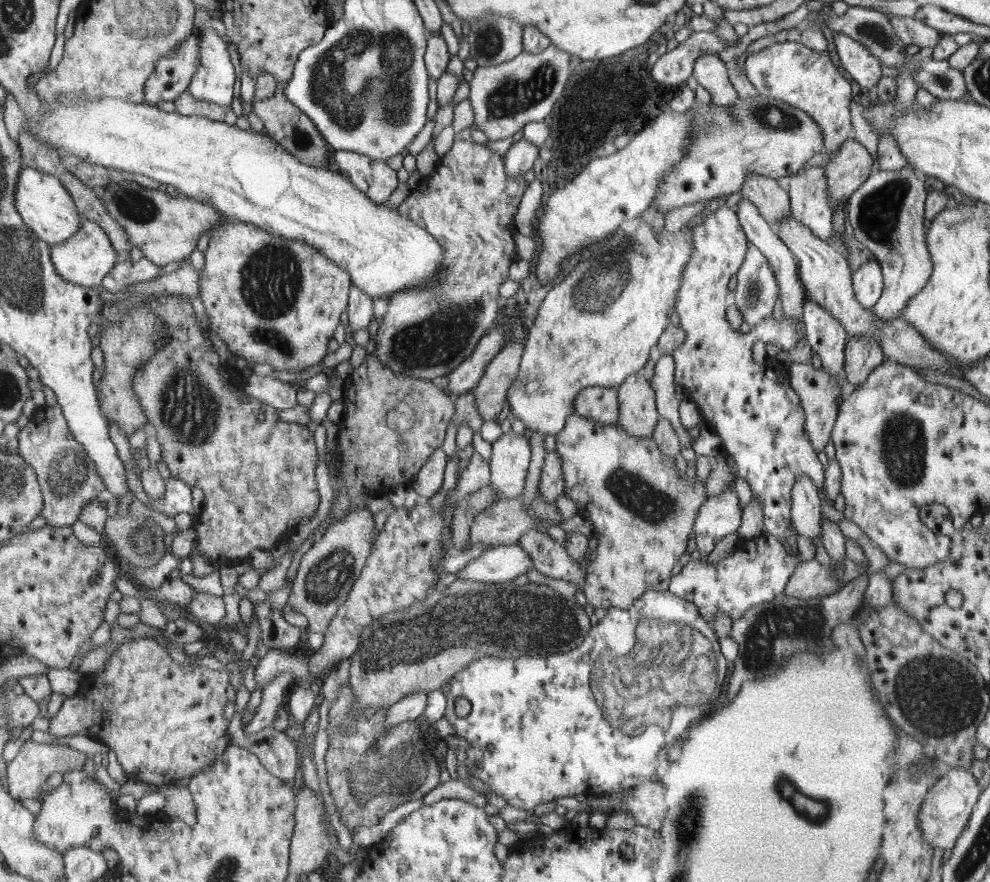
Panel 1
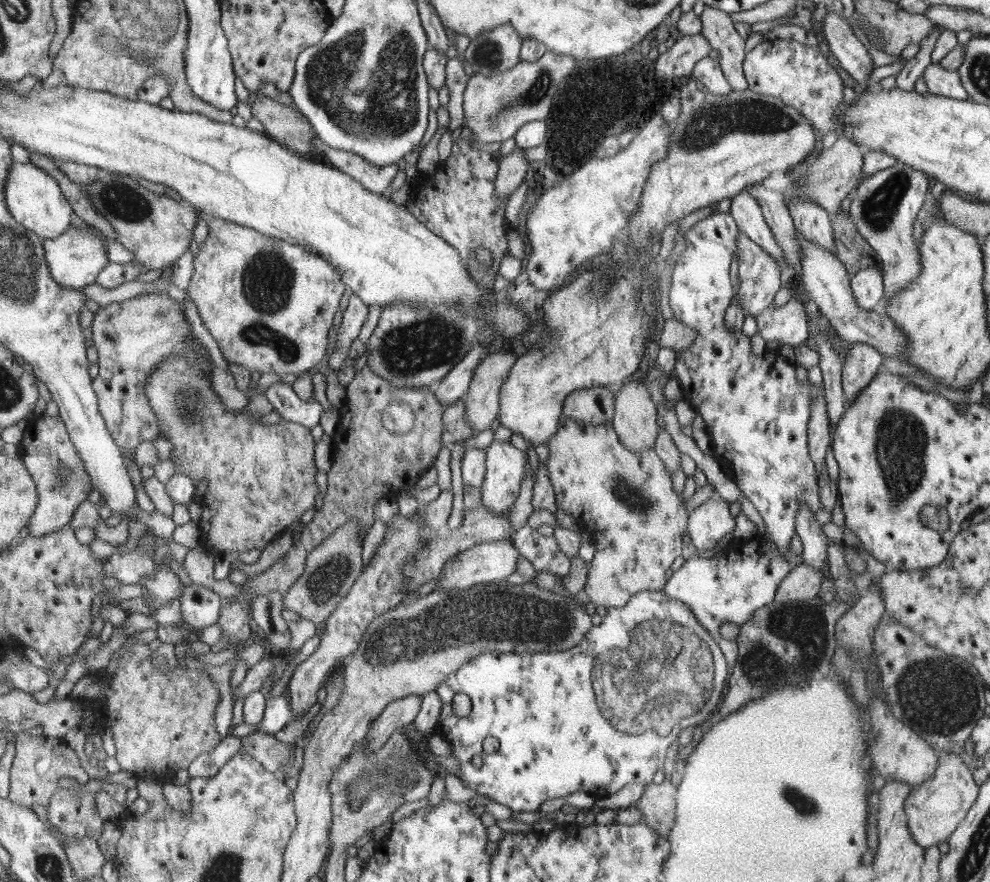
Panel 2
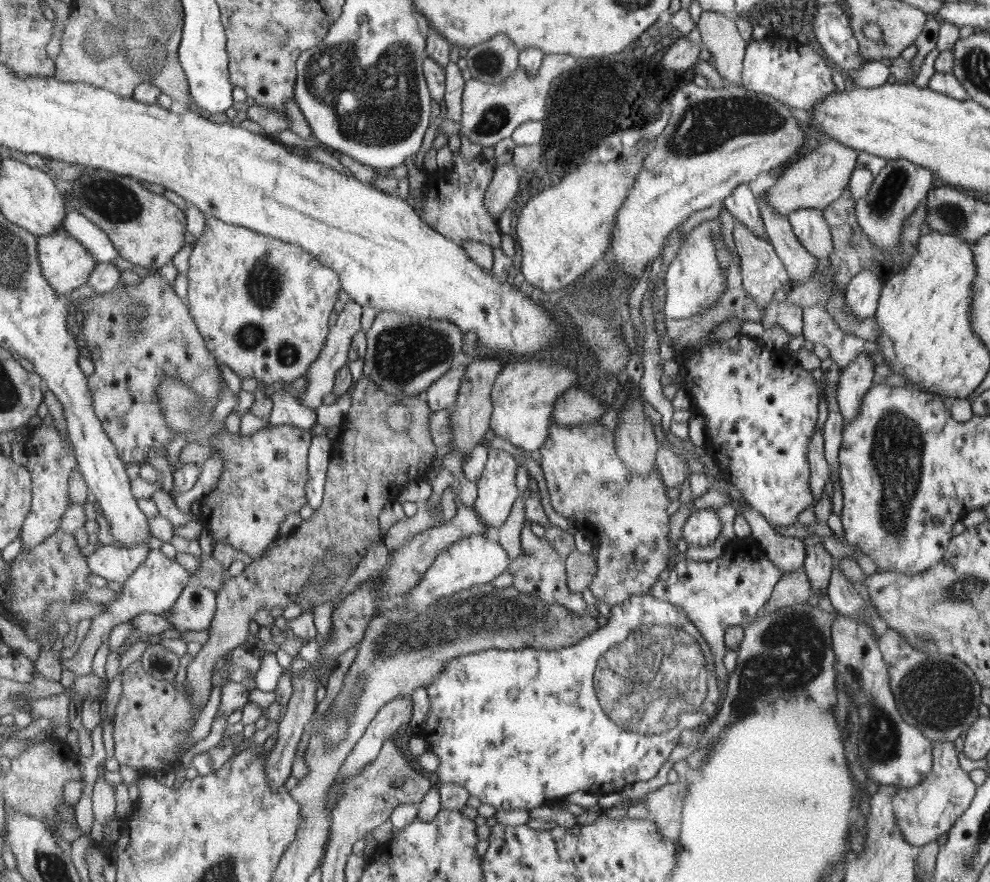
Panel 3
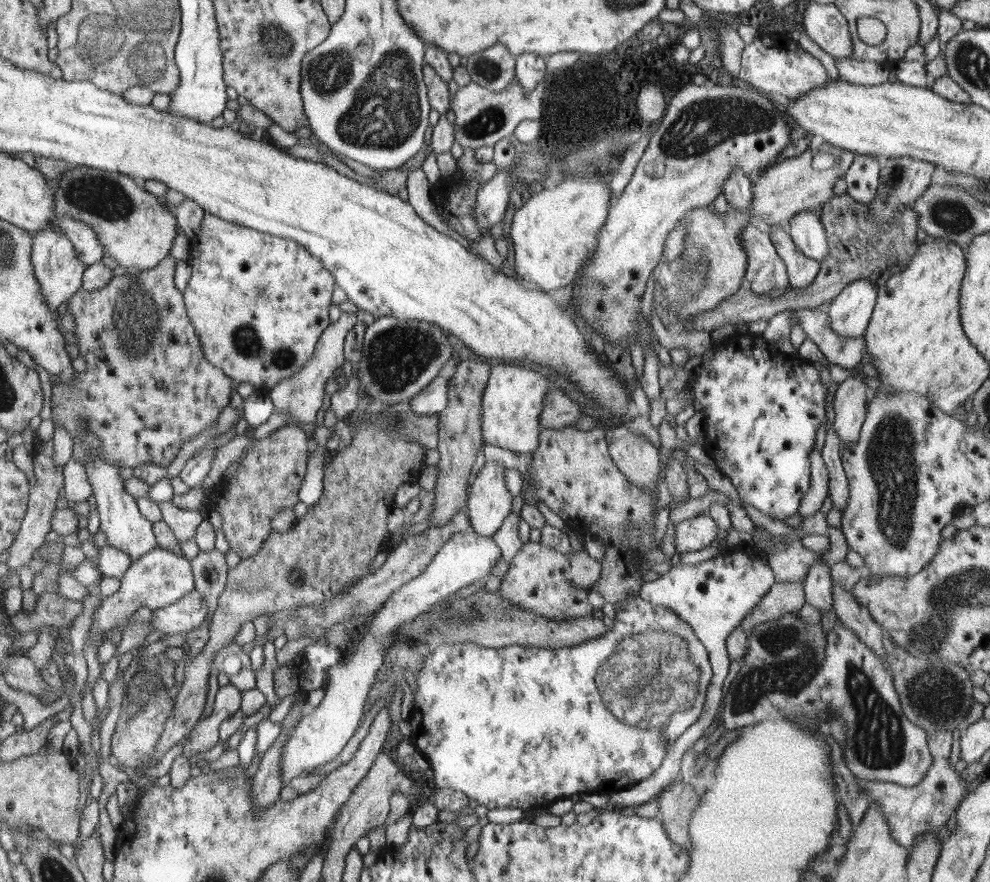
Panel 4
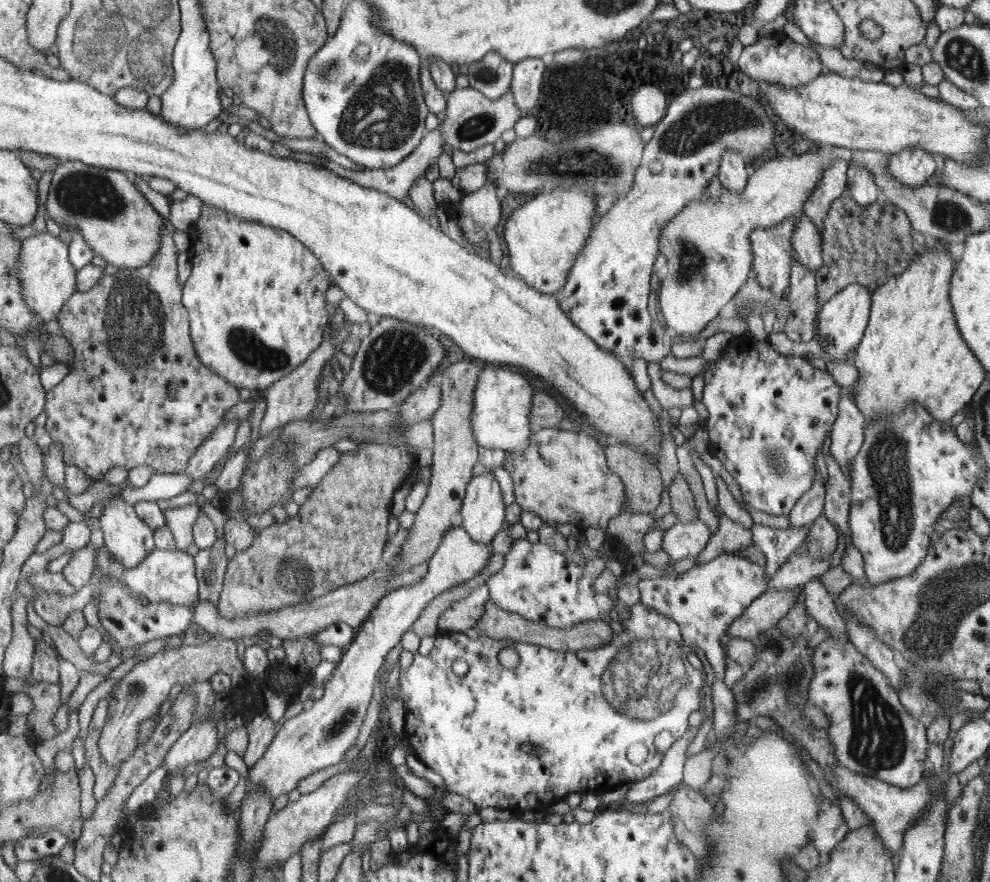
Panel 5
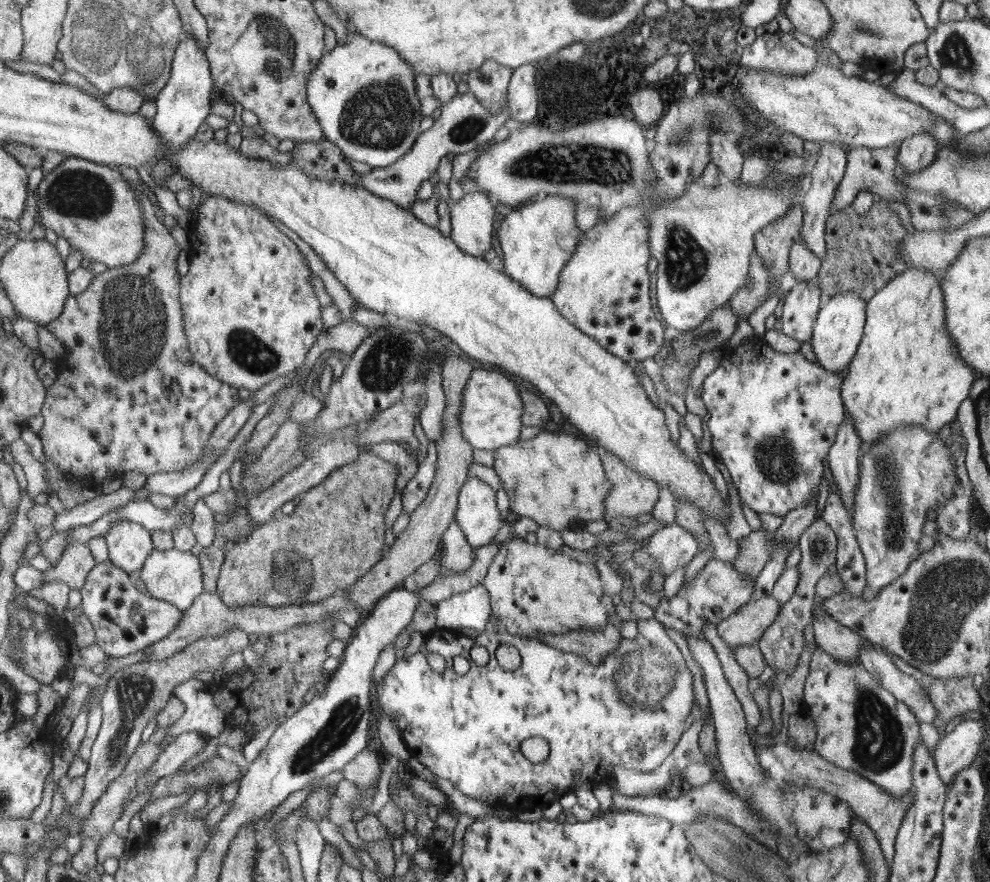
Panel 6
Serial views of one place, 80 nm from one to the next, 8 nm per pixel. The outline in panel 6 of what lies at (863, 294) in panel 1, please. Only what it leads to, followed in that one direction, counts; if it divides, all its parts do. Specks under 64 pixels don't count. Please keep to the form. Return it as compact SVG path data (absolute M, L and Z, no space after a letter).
M856 292L836 295L824 299L821 303L821 308L813 326L811 345L821 366L838 376L839 372L848 367L856 354L858 345L861 343L866 322L866 303Z

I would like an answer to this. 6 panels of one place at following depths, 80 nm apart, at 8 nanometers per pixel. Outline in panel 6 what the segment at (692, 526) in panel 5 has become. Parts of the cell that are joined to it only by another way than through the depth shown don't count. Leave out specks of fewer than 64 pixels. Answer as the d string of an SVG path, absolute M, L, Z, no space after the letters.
M676 522L656 531L647 541L645 547L640 545L638 551L633 552L633 560L651 572L658 571L662 573L665 578L670 576L676 568L686 566L699 552L698 539L687 528L680 526Z

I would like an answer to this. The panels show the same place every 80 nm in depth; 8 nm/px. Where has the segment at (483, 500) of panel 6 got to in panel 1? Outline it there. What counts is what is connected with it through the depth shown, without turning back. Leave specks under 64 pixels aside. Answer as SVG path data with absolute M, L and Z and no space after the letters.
M516 432L502 433L501 437L492 444L491 485L500 495L496 501L520 497L523 494L526 477L529 473L529 464L532 460L532 447L529 443L529 435L518 435Z

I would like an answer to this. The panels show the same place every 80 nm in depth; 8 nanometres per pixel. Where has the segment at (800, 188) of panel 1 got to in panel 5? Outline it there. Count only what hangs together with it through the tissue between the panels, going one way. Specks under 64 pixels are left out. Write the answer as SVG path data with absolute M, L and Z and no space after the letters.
M803 214L798 217L796 227L791 236L791 248L794 249L797 259L812 272L816 272L823 263L823 240L819 228Z

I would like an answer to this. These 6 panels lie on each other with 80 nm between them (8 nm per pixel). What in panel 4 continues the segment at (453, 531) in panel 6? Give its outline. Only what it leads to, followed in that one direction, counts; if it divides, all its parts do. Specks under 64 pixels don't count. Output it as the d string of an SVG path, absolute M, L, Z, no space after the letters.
M474 530L457 532L436 553L425 571L405 584L368 618L364 630L364 638L348 662L335 668L326 669L328 685L325 696L317 708L311 708L303 713L301 722L293 728L282 749L283 788L292 778L305 776L318 766L325 765L330 760L336 760L348 740L354 736L360 716L364 714L364 706L368 702L370 690L374 688L376 672L382 668L386 650L394 648L398 642L398 630L406 626L406 622L414 622L414 618L428 613L434 604L450 597L458 590L474 584L476 580L489 578L490 571L501 557L500 547L493 537L479 535Z

